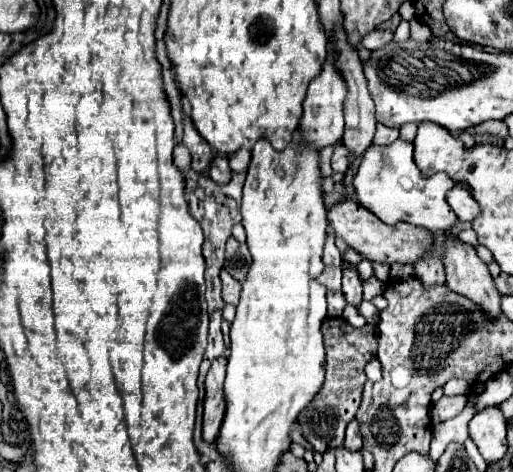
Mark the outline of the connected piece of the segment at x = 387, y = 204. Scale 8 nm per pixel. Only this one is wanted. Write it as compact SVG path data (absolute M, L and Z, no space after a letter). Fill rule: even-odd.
M397 138L387 146L371 144L359 164L359 170L353 178L357 202L373 212L385 224L407 222L413 226L423 226L427 230L449 230L453 228L457 216L447 206L445 194L453 188L453 180L439 172L431 178L423 178L413 160L413 142Z

